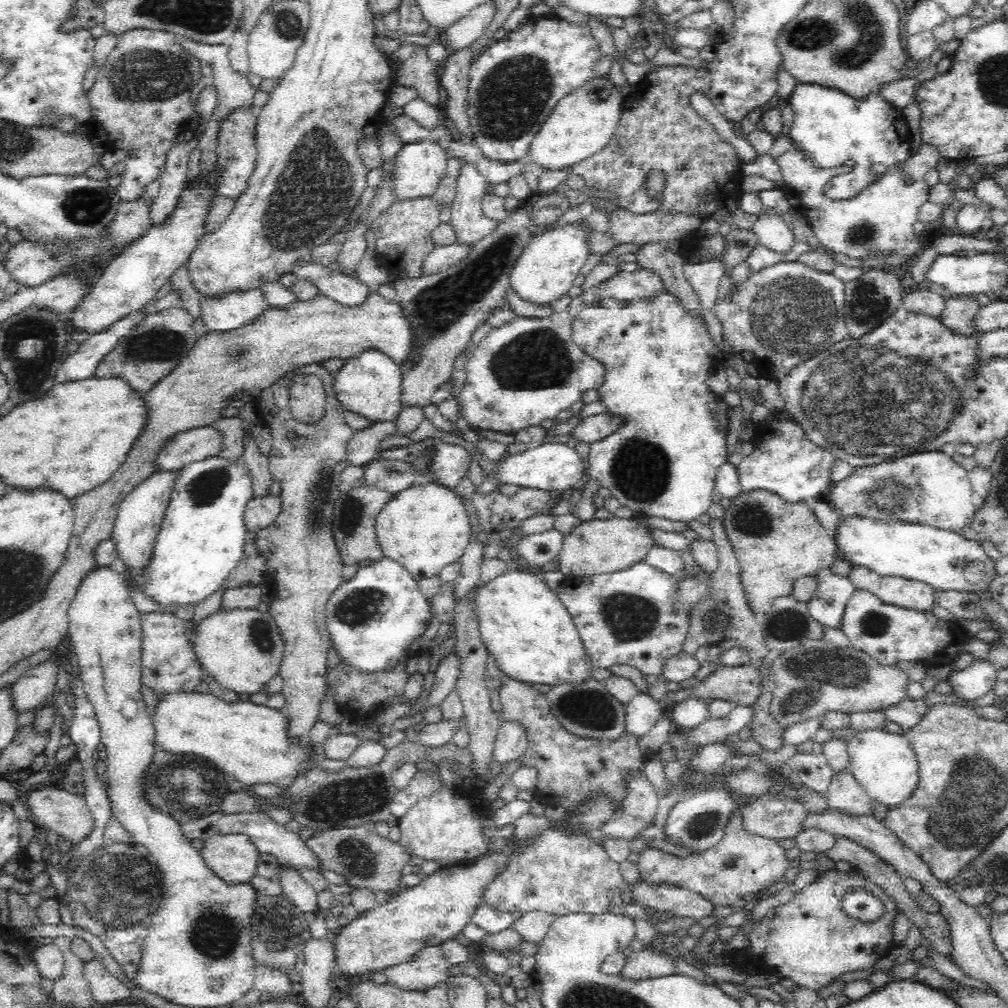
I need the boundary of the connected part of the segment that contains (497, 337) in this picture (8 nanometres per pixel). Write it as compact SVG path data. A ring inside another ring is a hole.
M636 270L632 273L618 272L614 277L598 284L596 288L583 292L572 298L569 307L550 317L520 317L513 315L508 324L494 328L470 354L466 363L466 380L462 392L458 396L458 416L464 418L473 430L489 430L498 434L518 434L528 427L541 426L544 420L555 420L558 412L570 409L586 390L598 389L604 382L604 363L592 355L586 354L572 340L572 323L578 313L584 308L600 301L611 298L619 304L628 304L634 300L650 300L665 292L662 278L652 270Z

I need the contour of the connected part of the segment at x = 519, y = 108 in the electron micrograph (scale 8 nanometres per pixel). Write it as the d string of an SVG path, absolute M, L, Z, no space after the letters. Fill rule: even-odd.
M533 15L515 29L507 31L499 41L482 49L469 68L466 112L474 131L475 143L485 158L504 163L514 163L528 158L530 148L541 126L548 120L556 104L596 78L596 66L602 57L600 42L591 35L590 26L568 22L551 15Z

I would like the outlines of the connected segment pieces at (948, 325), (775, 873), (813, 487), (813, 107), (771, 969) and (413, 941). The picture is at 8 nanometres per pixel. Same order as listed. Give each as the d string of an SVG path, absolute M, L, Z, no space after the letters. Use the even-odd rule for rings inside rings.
M968 294L953 296L945 301L945 307L939 316L943 328L952 332L954 336L972 338L980 330L976 328L976 316L981 306Z
M740 808L734 810L726 824L722 840L703 850L698 856L680 857L658 848L646 848L637 856L637 866L644 882L650 886L669 884L701 894L712 905L731 907L750 892L766 892L782 877L790 877L793 871L786 850L776 839L752 834L744 829Z
M786 415L753 424L750 440L754 450L736 465L742 491L769 490L787 503L814 503L823 499L832 488L832 470L836 455L814 444L801 425Z
M798 81L788 104L793 110L793 121L786 130L792 149L808 158L814 169L834 169L852 162L848 173L834 176L824 184L822 197L826 200L854 200L881 177L906 165L911 156L911 132L906 119L881 94L858 100L836 89Z
M837 868L820 873L816 880L804 886L790 902L770 908L764 917L751 929L751 947L745 947L731 952L733 966L737 970L750 970L752 967L761 968L764 973L780 974L782 981L789 986L804 986L817 991L828 986L841 974L872 968L874 962L895 946L892 939L893 924L896 920L896 903L878 886L864 880L853 871L841 872ZM852 888L860 888L876 897L882 903L883 913L875 919L854 919L843 910L845 894Z
M496 852L470 866L438 869L431 875L422 876L422 880L416 886L400 891L396 895L390 894L384 906L374 906L341 927L334 938L334 974L340 974L343 978L356 978L356 976L366 976L374 972L384 972L390 966L410 962L414 955L425 946L436 946L452 940L459 932L462 932L469 922L470 915L481 903L480 895L483 888L491 881L495 872L504 865L505 856L499 856L499 852Z

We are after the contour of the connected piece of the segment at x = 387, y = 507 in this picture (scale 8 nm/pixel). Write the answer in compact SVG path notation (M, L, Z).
M432 482L394 493L379 510L374 530L383 556L397 562L414 578L438 576L444 566L458 561L472 534L468 507L456 492Z

